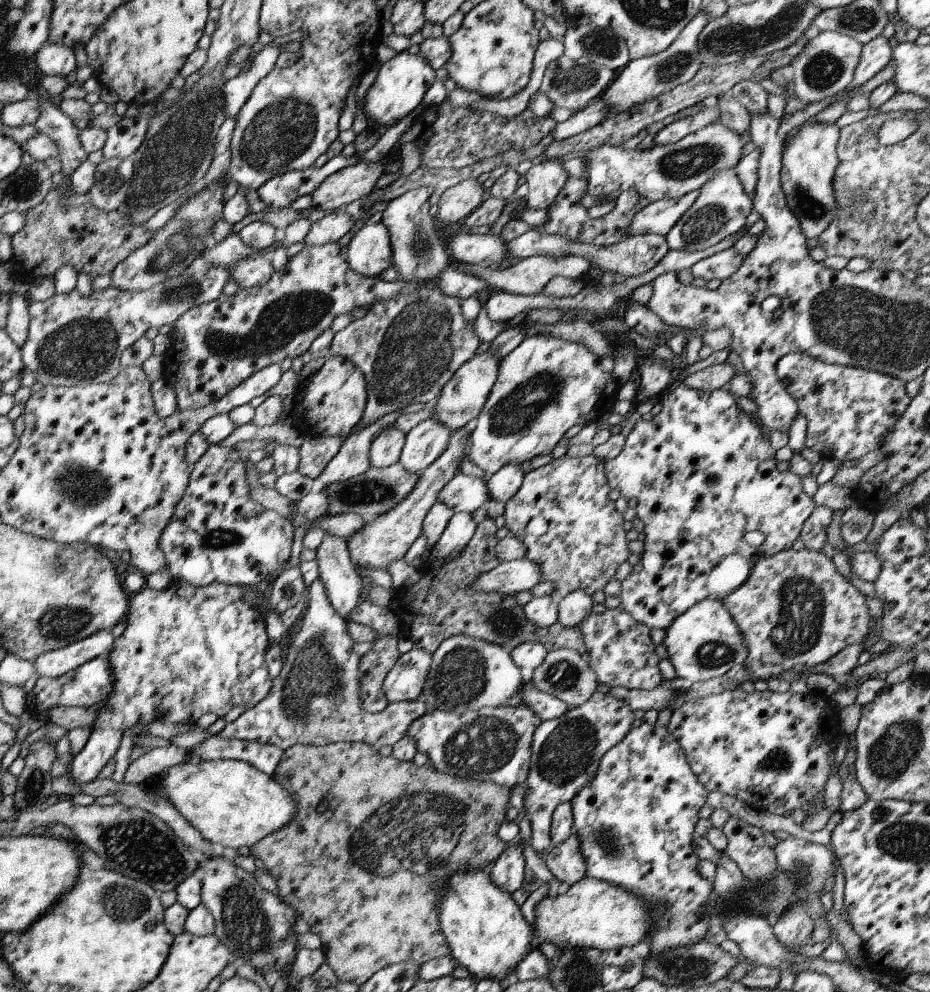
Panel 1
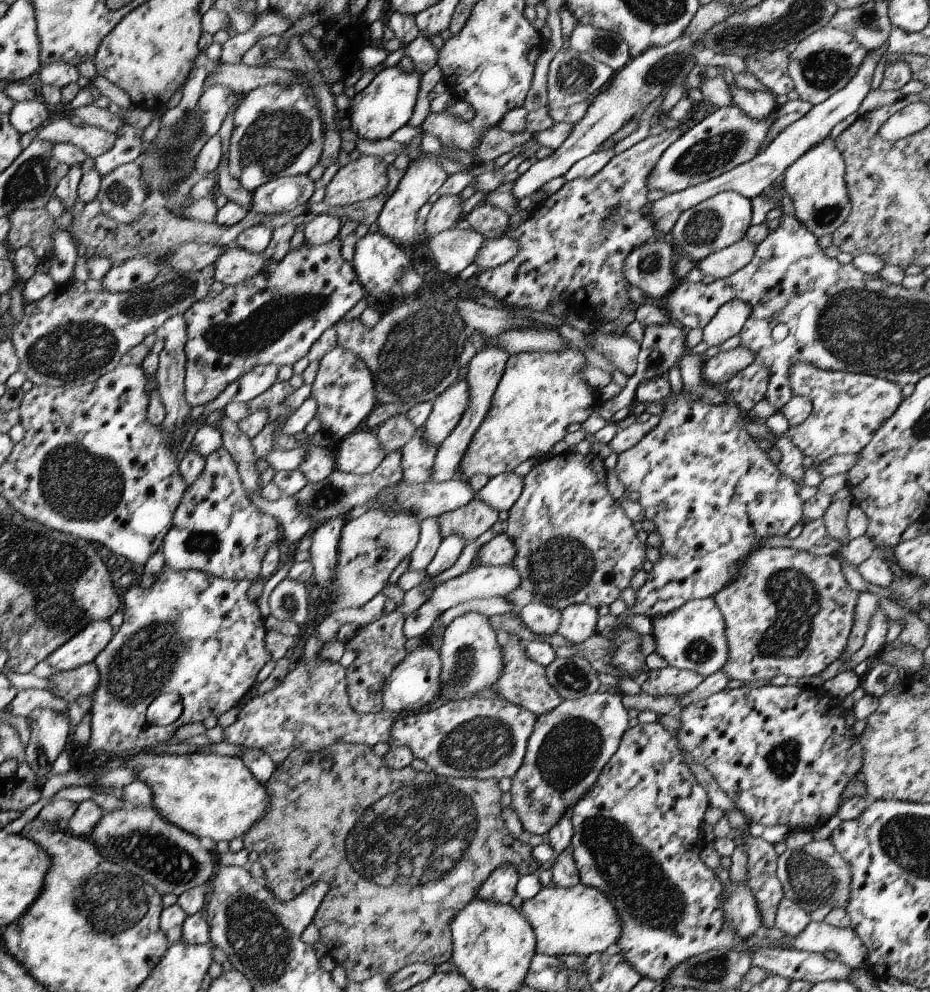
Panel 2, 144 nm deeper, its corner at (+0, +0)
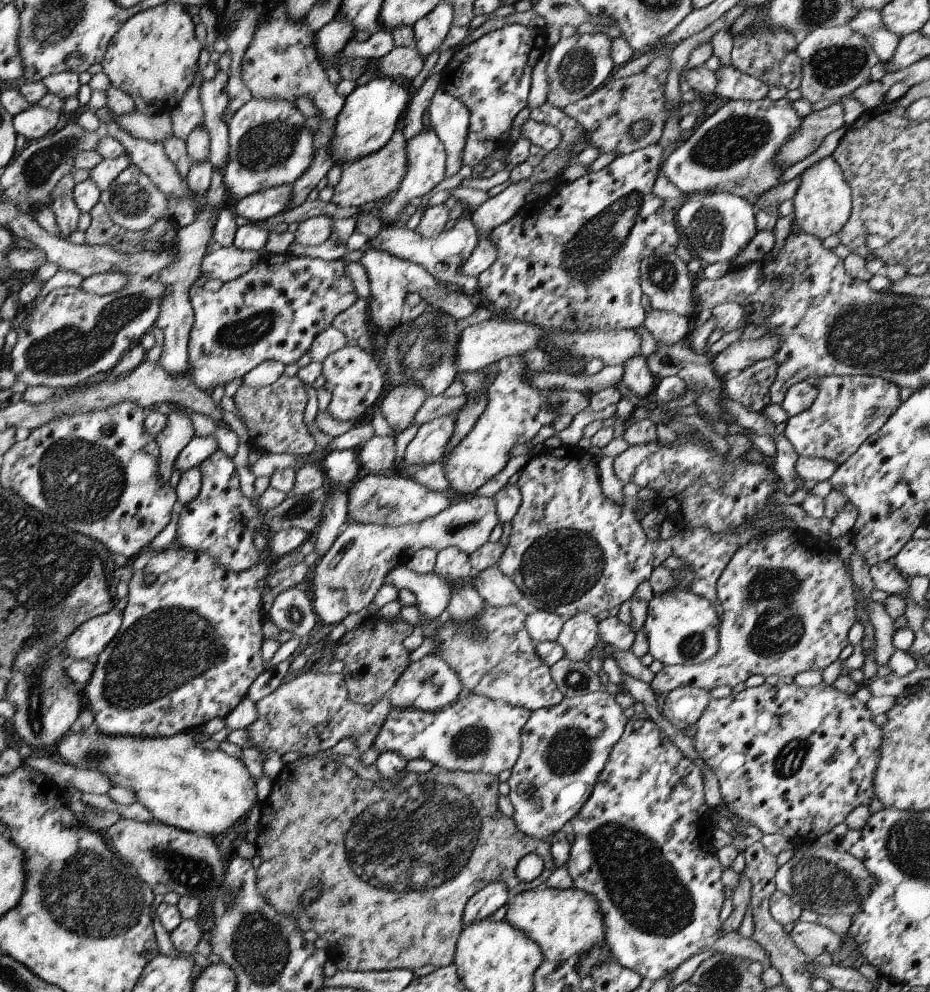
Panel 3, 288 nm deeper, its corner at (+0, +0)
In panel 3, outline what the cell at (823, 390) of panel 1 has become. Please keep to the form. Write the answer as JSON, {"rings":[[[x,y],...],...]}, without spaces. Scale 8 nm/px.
{"rings":[[[827,376],[813,382],[817,386],[815,402],[785,424],[785,438],[803,458],[829,460],[841,466],[847,458],[901,406],[899,386],[873,376]]]}

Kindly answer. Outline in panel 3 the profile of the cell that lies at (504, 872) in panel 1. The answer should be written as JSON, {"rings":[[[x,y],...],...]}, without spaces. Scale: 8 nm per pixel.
{"rings":[[[489,884],[483,890],[479,890],[477,894],[473,894],[465,908],[463,908],[463,928],[471,926],[473,922],[481,922],[487,920],[497,908],[507,904],[507,886],[505,884]]]}

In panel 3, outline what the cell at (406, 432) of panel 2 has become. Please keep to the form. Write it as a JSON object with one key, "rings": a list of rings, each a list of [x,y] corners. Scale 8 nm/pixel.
{"rings":[[[403,384],[395,386],[387,392],[387,396],[381,400],[381,416],[387,420],[389,426],[393,426],[395,438],[401,430],[405,430],[413,420],[417,410],[427,400],[427,390],[421,384]]]}

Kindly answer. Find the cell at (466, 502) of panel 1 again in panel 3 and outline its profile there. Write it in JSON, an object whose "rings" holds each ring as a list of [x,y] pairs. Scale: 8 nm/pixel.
{"rings":[[[367,474],[349,488],[347,492],[347,522],[349,524],[375,524],[375,526],[391,526],[399,528],[405,524],[419,524],[423,520],[433,518],[441,510],[445,510],[457,496],[453,492],[433,492],[425,486],[417,484],[411,478],[403,478],[397,474]]]}

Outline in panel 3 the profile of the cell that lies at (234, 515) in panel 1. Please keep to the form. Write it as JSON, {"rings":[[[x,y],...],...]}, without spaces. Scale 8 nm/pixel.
{"rings":[[[215,450],[197,468],[201,470],[201,490],[197,498],[179,512],[177,536],[173,542],[185,550],[213,556],[229,572],[243,572],[255,566],[261,558],[261,552],[253,548],[253,534],[259,532],[267,536],[267,532],[261,510],[239,490],[231,458],[223,450]]]}

